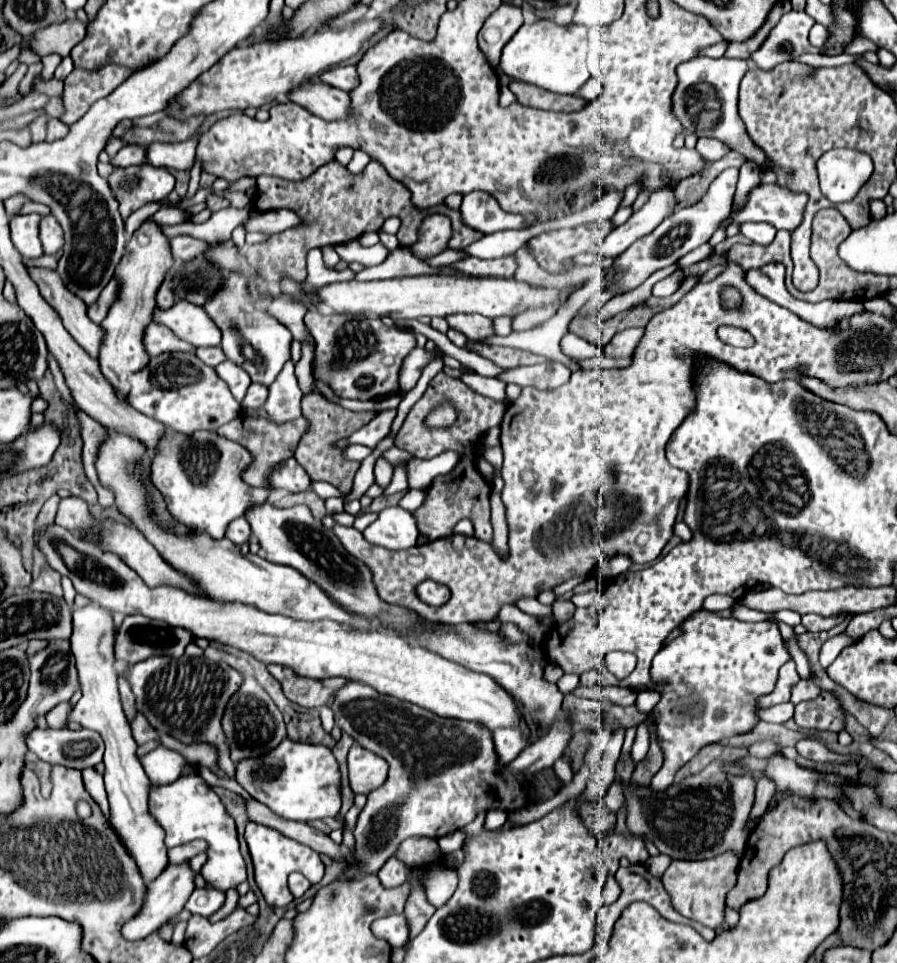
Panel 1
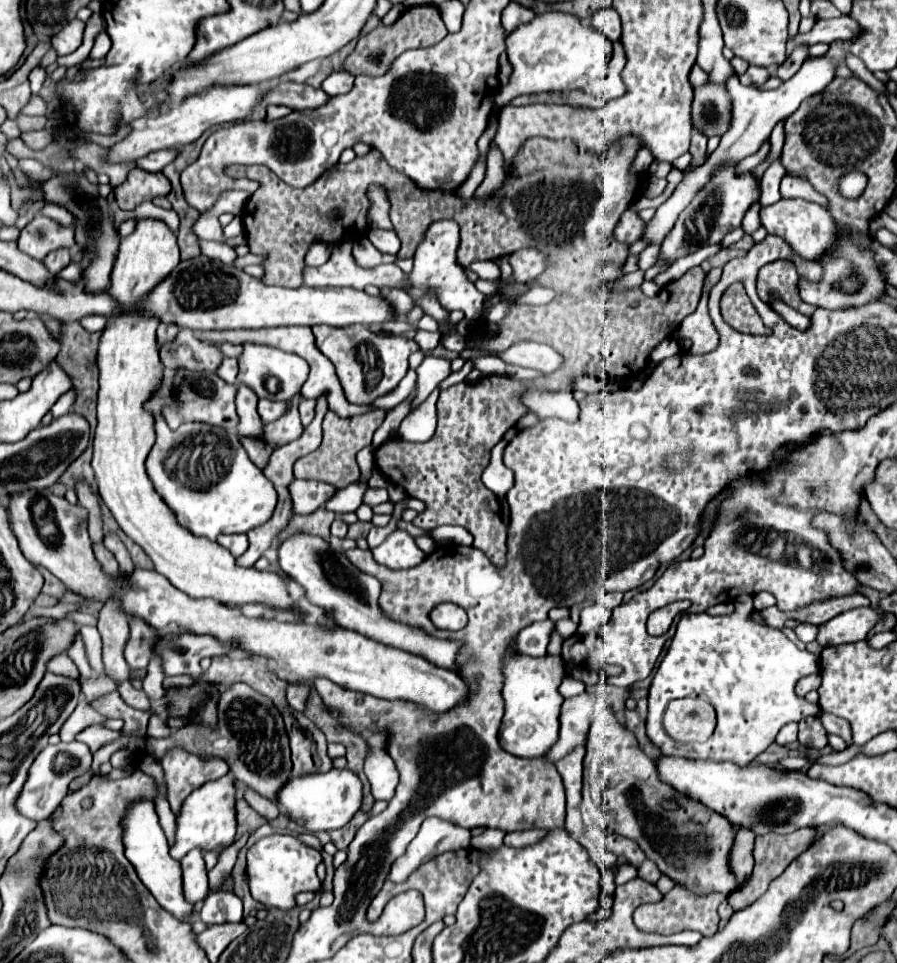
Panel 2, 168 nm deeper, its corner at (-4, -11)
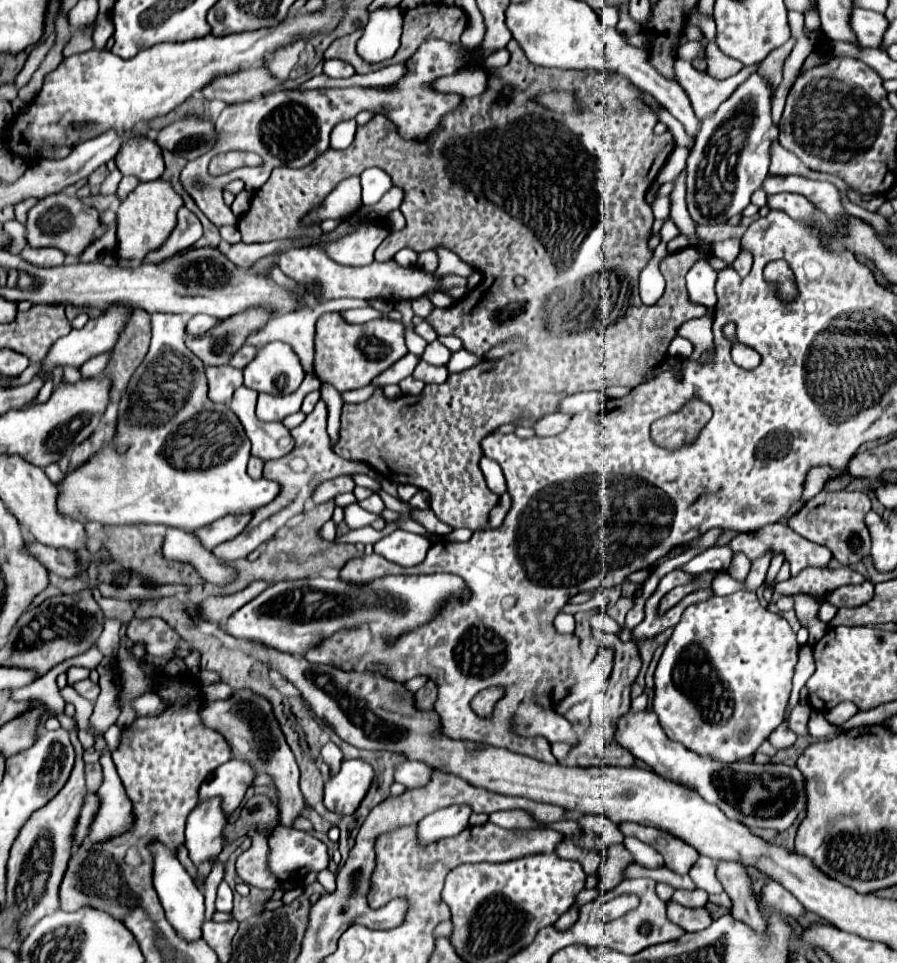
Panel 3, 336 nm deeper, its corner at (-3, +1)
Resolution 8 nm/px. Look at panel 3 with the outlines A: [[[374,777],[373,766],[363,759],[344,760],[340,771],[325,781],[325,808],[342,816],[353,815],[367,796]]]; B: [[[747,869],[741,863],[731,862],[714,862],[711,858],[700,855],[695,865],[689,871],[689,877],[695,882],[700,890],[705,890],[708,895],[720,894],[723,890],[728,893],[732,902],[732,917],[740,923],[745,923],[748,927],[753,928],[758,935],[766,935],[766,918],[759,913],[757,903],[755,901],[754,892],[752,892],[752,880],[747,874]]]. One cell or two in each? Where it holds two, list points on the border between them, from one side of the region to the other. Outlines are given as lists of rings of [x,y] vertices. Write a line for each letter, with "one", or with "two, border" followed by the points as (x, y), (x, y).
A: one
B: two, border (716, 862), (715, 874), (723, 889)

